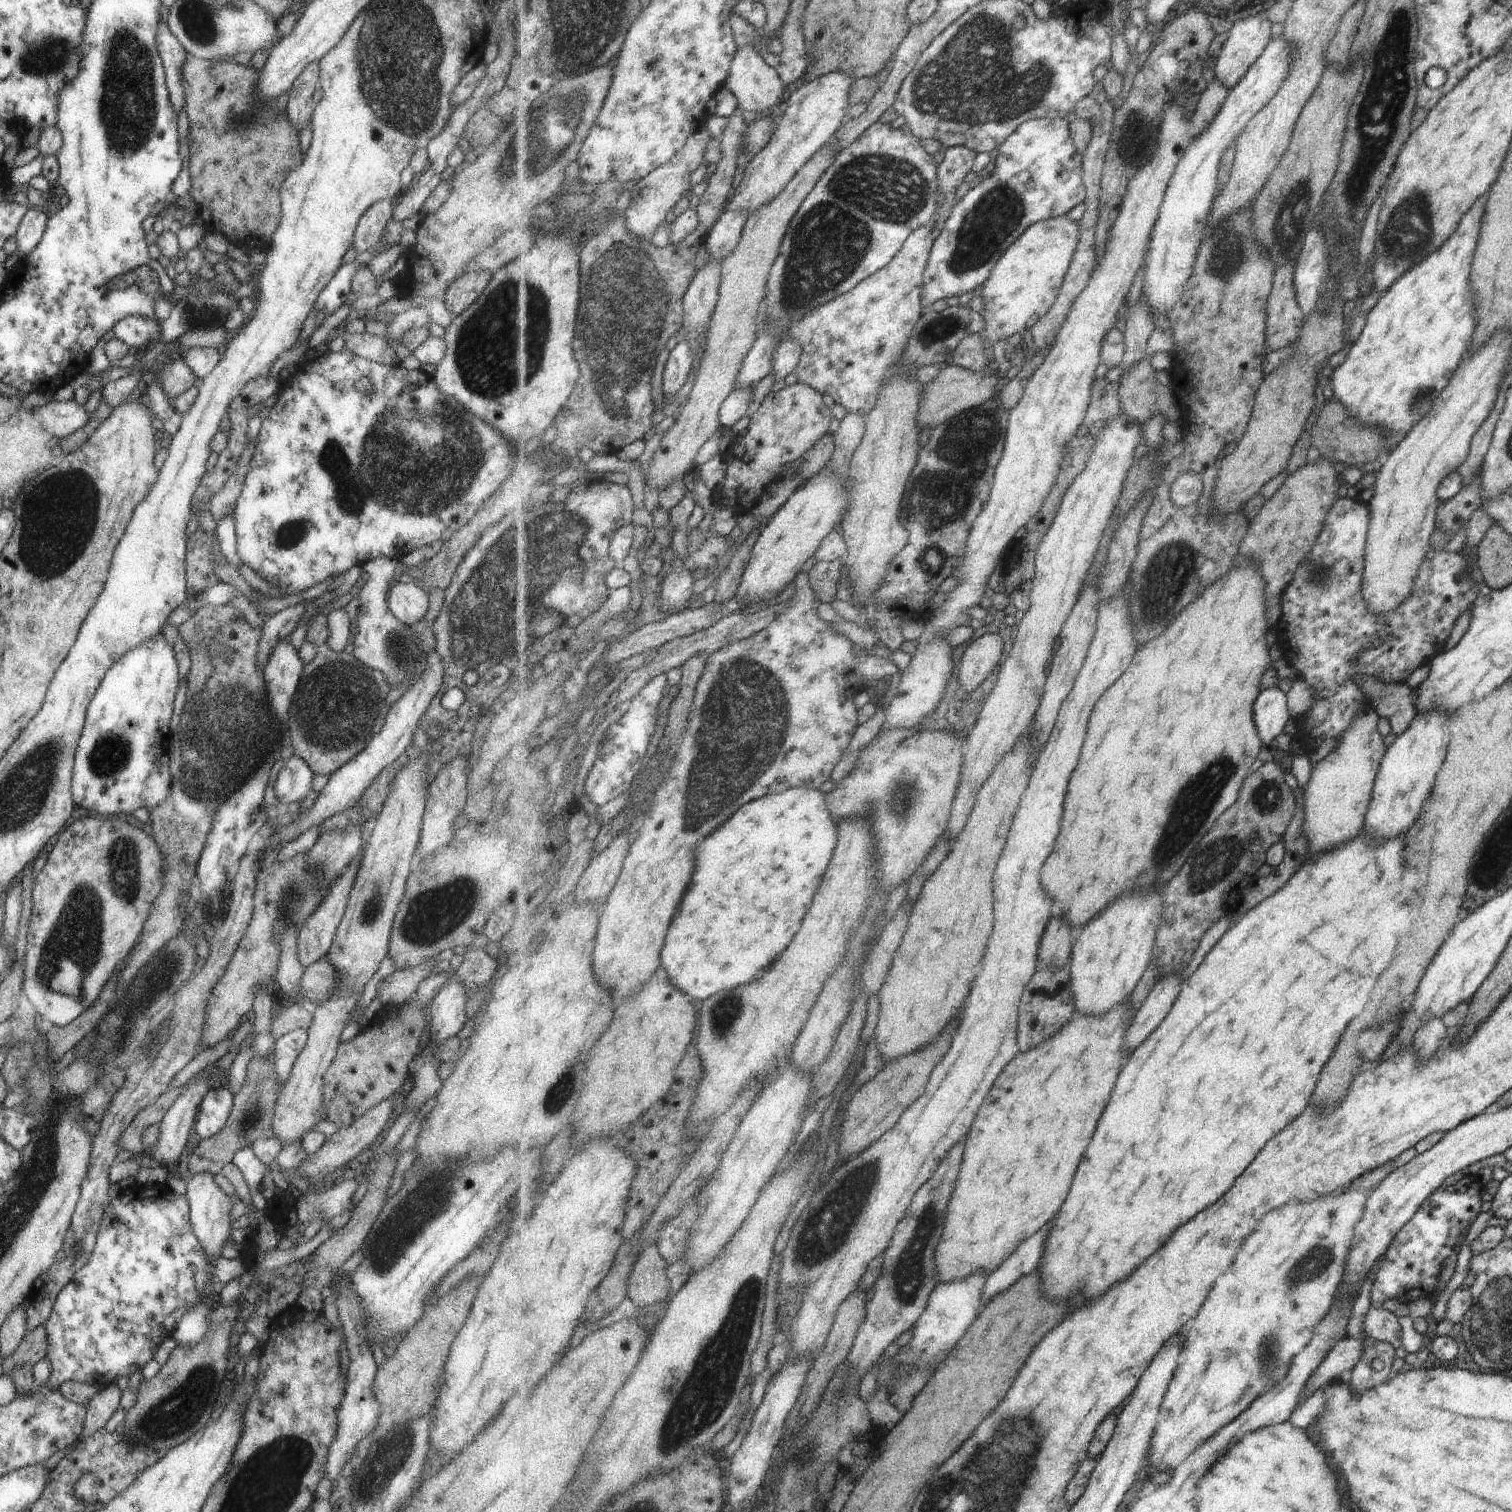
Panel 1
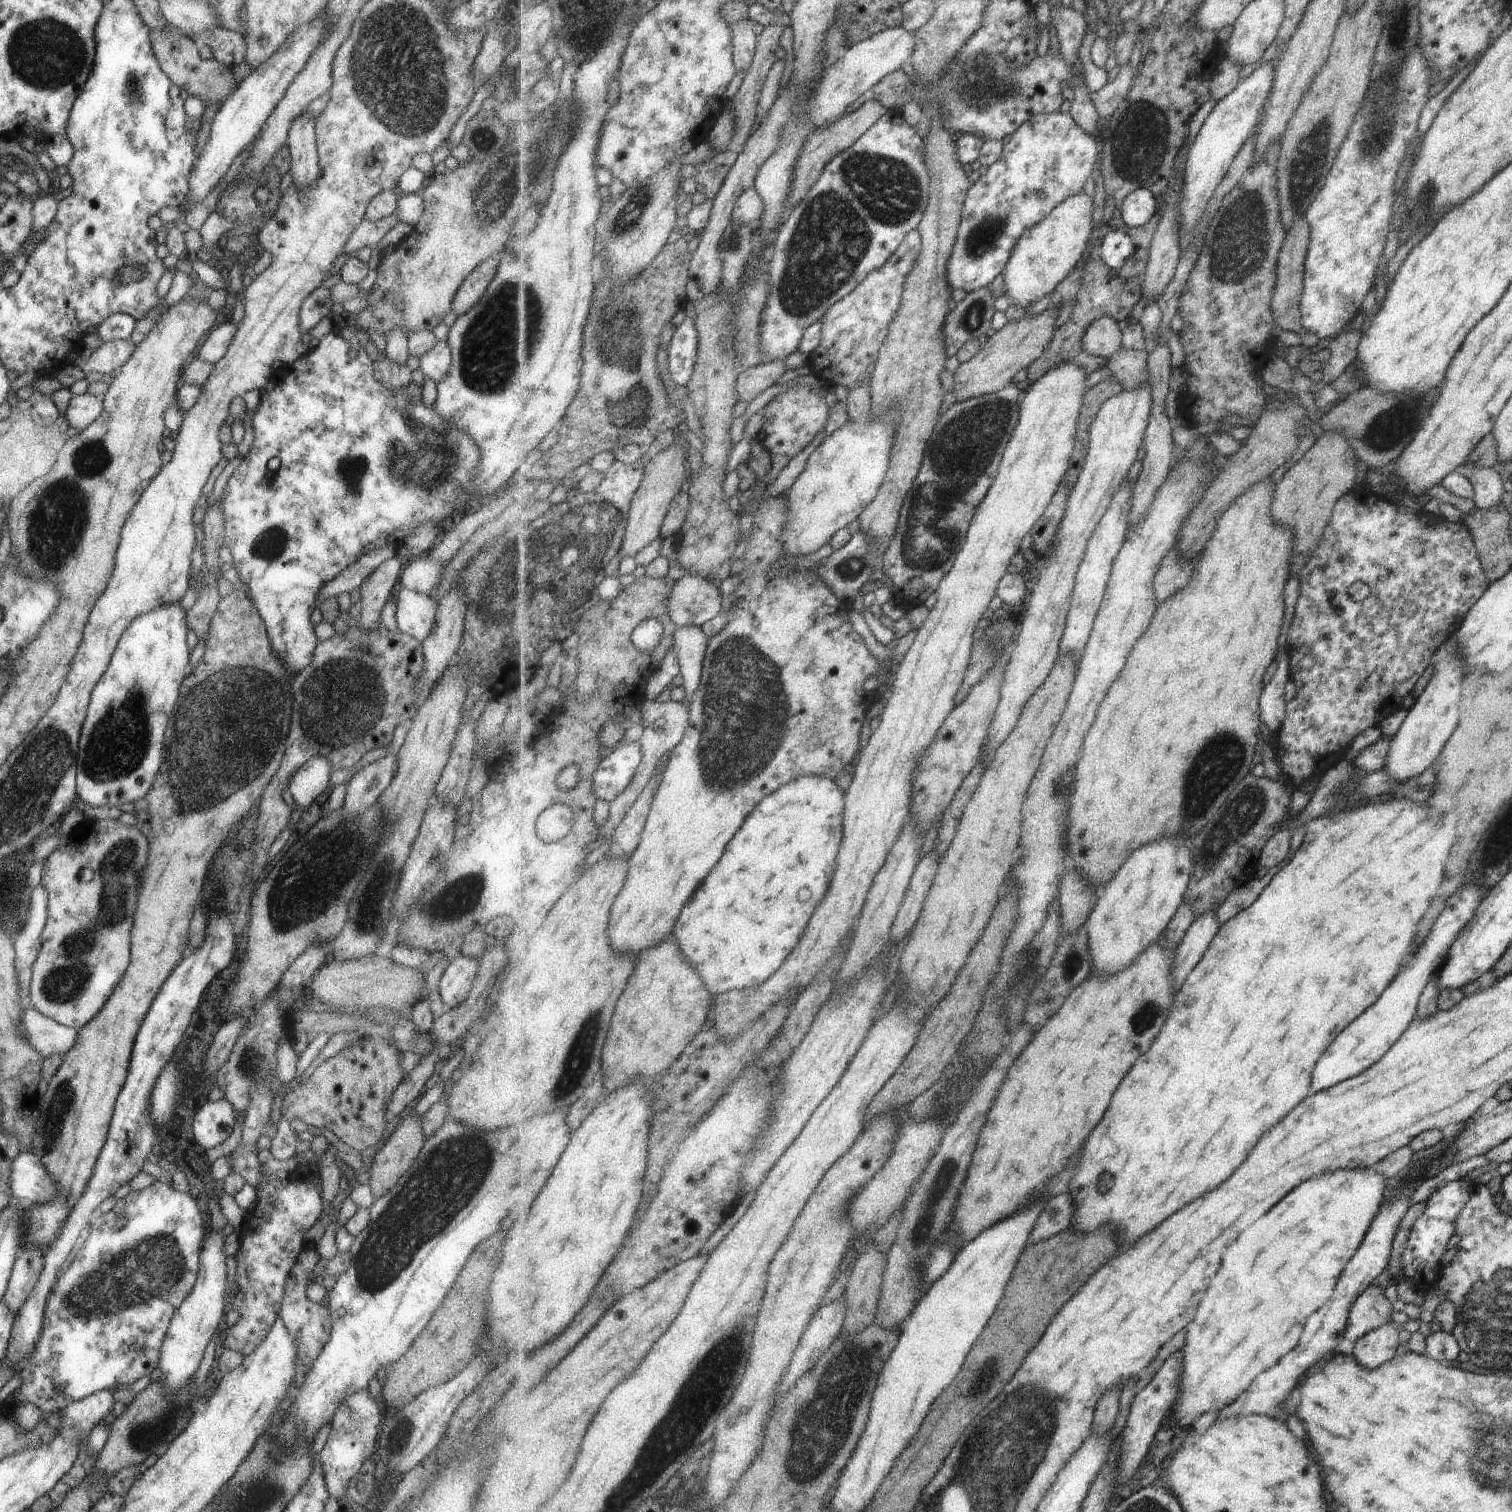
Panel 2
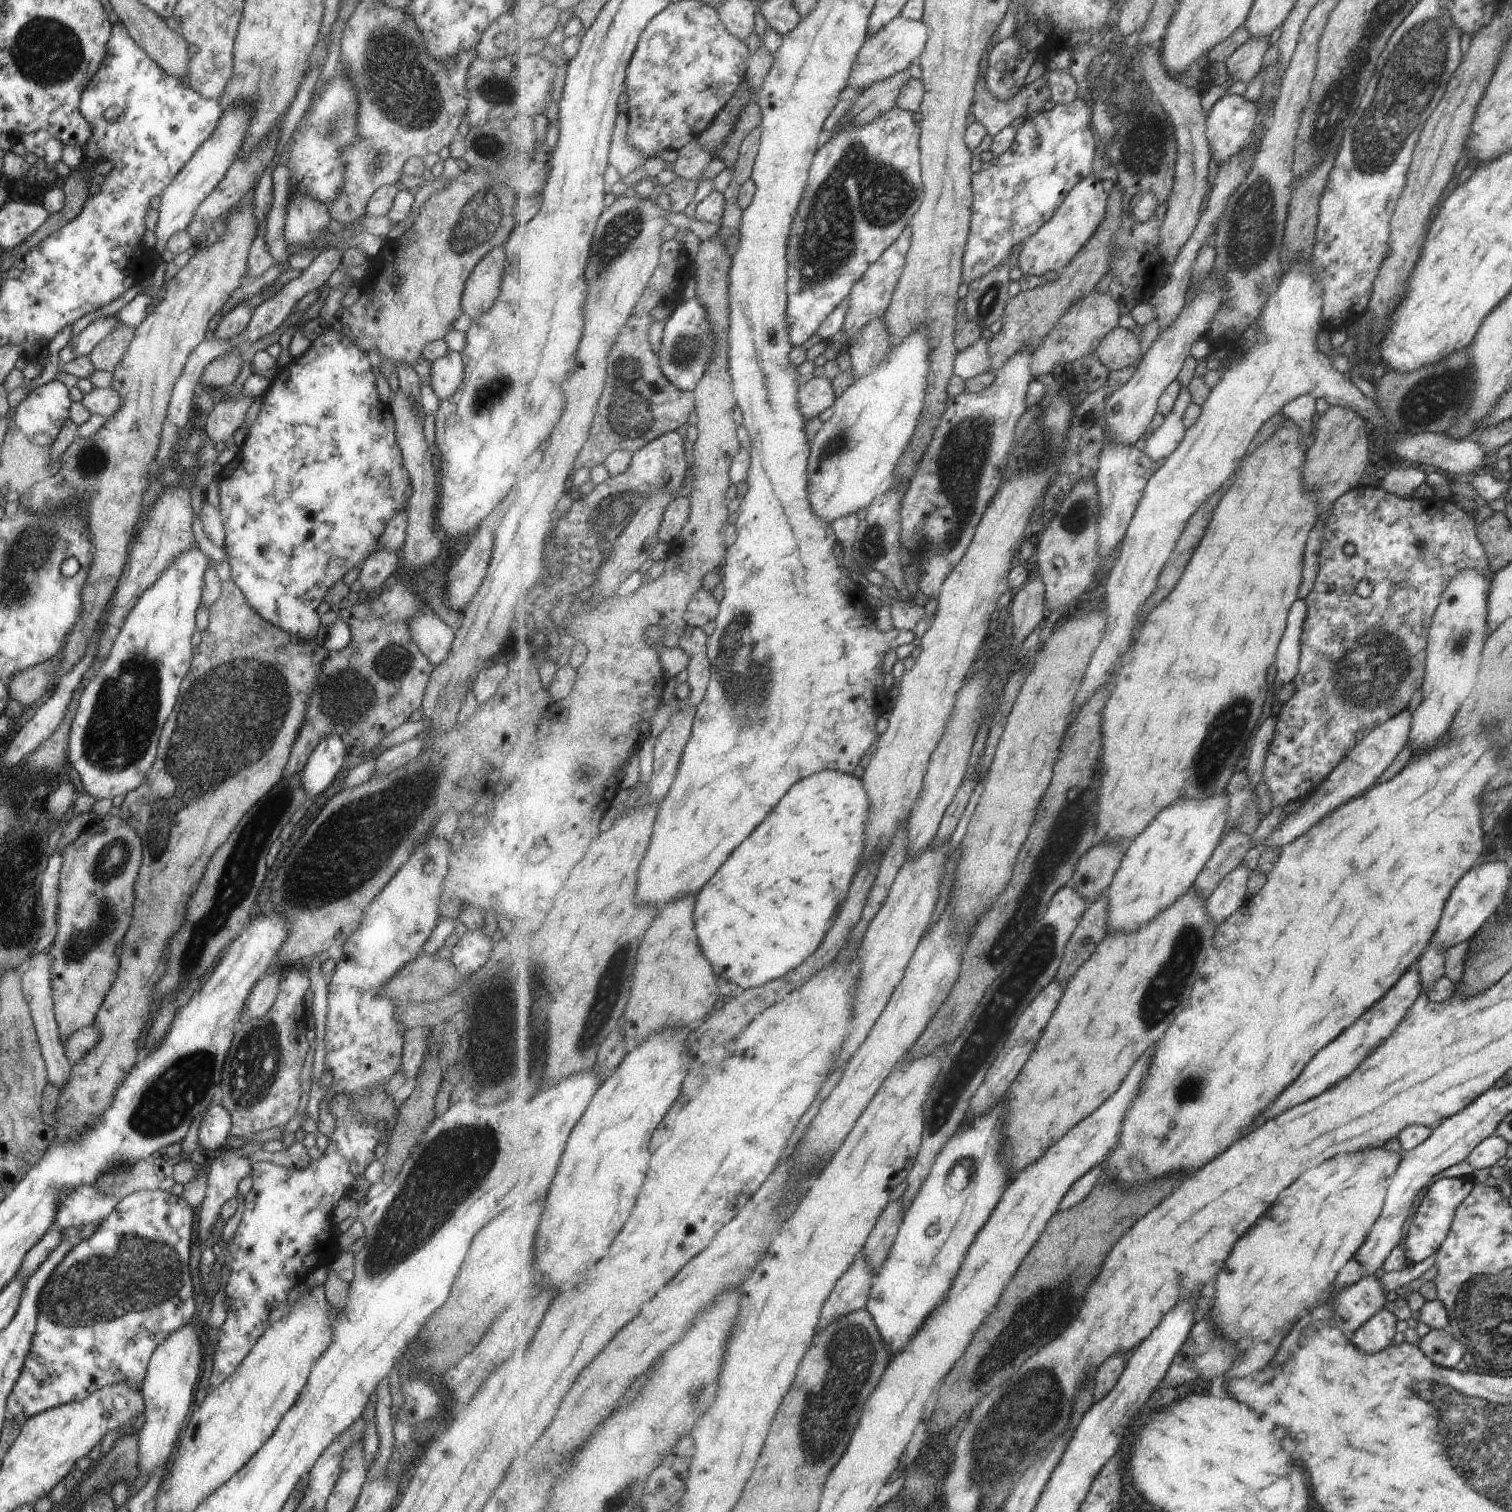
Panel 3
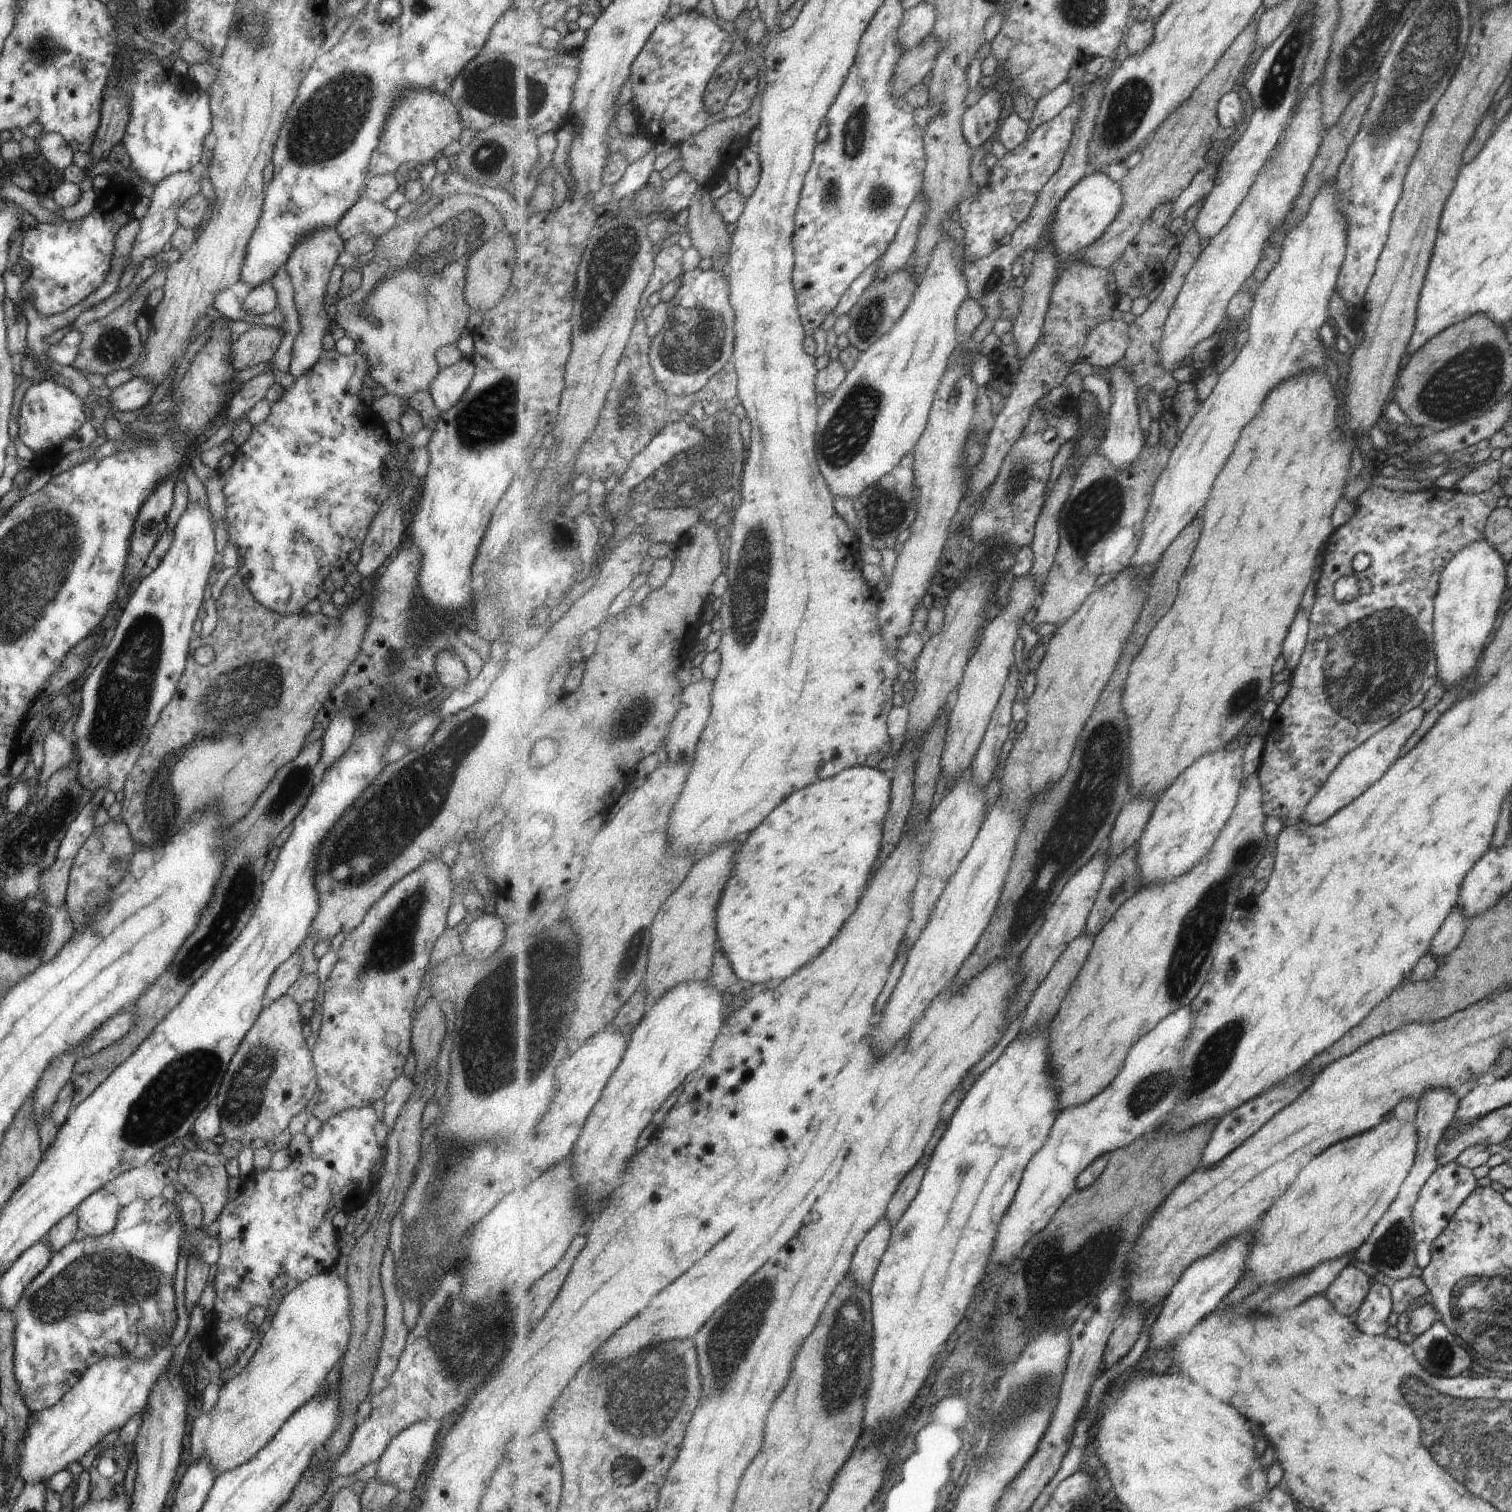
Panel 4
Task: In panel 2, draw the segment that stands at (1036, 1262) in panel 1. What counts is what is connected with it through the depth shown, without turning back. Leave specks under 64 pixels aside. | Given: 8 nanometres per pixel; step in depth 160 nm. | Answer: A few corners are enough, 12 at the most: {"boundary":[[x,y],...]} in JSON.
{"boundary":[[1071,1192],[1051,1197],[1027,1247],[1069,1230]]}

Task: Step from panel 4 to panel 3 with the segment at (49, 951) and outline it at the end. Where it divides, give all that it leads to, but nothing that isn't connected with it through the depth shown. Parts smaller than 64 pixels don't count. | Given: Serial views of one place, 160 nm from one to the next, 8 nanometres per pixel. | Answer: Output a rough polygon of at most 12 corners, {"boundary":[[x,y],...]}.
{"boundary":[[48,950],[31,956],[20,985],[46,1066],[59,1090],[69,1059],[52,1009]]}

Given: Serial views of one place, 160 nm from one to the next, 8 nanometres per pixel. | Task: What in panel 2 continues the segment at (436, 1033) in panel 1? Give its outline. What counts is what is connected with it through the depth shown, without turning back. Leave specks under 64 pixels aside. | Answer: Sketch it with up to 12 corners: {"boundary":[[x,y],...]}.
{"boundary":[[460,955],[438,983],[443,1010],[467,996],[477,959]]}

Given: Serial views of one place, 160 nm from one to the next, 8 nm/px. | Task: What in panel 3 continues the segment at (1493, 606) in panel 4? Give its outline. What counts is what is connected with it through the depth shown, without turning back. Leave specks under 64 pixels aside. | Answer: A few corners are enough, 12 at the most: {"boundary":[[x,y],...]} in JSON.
{"boundary":[[1459,571],[1432,614],[1406,744],[1425,752],[1471,692],[1491,578]]}

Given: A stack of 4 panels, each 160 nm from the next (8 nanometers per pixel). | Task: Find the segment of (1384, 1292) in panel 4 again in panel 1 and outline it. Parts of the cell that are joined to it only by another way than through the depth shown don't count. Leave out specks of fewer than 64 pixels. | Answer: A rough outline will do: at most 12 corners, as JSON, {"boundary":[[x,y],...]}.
{"boundary":[[1364,1347],[1350,1390],[1365,1393],[1391,1375],[1394,1348]]}

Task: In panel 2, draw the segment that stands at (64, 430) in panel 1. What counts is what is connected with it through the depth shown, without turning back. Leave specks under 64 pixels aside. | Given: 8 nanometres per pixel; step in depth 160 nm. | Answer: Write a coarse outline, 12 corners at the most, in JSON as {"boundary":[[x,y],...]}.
{"boundary":[[86,392],[69,399],[63,416],[80,431],[99,416],[102,399]]}

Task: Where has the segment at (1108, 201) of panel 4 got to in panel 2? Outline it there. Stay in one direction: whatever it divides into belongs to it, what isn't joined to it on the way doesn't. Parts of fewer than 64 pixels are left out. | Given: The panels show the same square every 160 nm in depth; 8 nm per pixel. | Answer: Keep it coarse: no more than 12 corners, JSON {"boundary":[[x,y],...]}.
{"boundary":[[1094,196],[1031,227],[1002,276],[1025,309],[1070,276],[1094,232]]}

